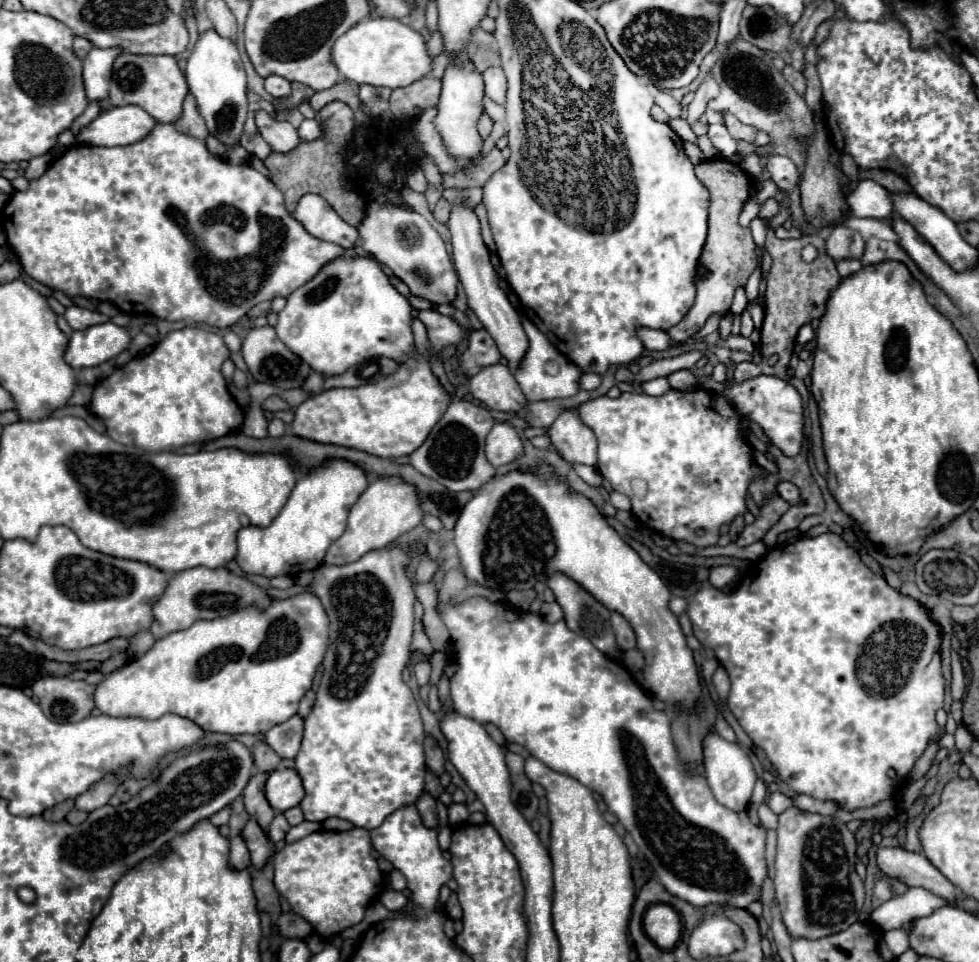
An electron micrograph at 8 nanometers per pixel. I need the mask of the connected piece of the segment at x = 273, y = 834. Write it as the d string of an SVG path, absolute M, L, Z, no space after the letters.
M277 814L277 816L273 818L273 822L271 822L271 828L269 828L269 840L271 840L273 844L281 842L281 840L285 838L285 834L287 834L289 828L291 828L291 826L287 824L285 816L283 816L283 814Z

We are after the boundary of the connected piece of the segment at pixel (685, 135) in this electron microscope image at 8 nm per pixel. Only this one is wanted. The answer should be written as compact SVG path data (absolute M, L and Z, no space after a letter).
M677 118L677 120L669 120L669 126L675 130L675 134L677 134L681 140L689 140L689 142L697 144L697 136L693 134L691 126L689 126L685 120L681 120L681 118Z

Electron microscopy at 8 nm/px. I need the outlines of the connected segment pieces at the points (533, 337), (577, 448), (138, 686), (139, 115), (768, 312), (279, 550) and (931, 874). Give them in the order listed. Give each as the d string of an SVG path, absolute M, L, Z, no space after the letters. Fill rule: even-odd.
M521 316L521 324L523 330L529 338L529 348L521 360L521 364L515 368L515 380L521 386L527 402L537 402L537 400L553 400L553 398L569 398L575 396L579 392L579 378L581 378L581 370L571 364L563 354L559 354L549 342L547 338L535 328L535 324L531 324L531 320L527 320L527 316Z
M565 410L559 414L559 418L553 422L553 426L547 432L551 444L555 446L555 450L559 452L559 456L563 460L567 460L569 464L585 464L585 466L597 466L597 438L593 434L591 428L587 428L575 410Z
M299 592L291 598L283 598L283 600L271 600L271 604L265 610L259 610L255 604L245 606L243 610L235 610L227 616L219 616L213 620L197 620L191 628L187 630L179 630L179 632L171 632L163 638L157 638L153 648L147 650L141 658L135 658L131 662L127 662L125 666L105 674L105 678L95 686L95 706L107 714L107 716L115 716L115 718L145 718L145 720L157 720L163 714L179 714L183 718L189 718L193 722L197 722L203 730L209 732L223 732L223 734L265 734L269 728L273 728L275 724L281 724L285 720L289 720L291 716L297 714L297 706L299 700L305 696L307 690L311 690L313 686L313 678L317 672L317 666L323 662L323 656L327 652L327 640L329 640L329 620L327 620L327 612L323 608L323 602L319 600L317 594L313 592Z
M123 106L103 110L91 124L83 126L75 136L77 144L87 146L127 146L139 142L157 122L139 106Z
M767 230L767 240L765 248L773 258L773 268L767 278L767 304L765 304L765 320L761 328L761 364L753 362L741 362L735 368L733 380L735 382L745 382L757 376L777 376L785 378L787 376L787 366L795 348L795 338L797 332L803 324L811 322L813 318L821 318L827 308L827 300L831 292L841 284L841 276L835 268L835 262L825 254L825 240L821 234L811 234L803 236L797 240L779 240L773 230ZM813 244L817 248L817 258L813 262L805 262L801 258L803 246ZM779 356L775 366L769 366L769 358Z
M329 460L323 468L301 478L279 516L267 528L247 526L237 534L237 564L243 574L257 574L265 578L289 574L299 570L315 570L329 544L345 532L347 512L367 488L367 478L361 468L347 460Z
M877 848L875 862L885 876L899 878L907 886L921 886L953 904L957 888L919 852L905 848Z

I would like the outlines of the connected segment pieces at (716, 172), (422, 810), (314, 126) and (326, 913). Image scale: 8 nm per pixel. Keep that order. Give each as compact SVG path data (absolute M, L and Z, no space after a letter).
M705 160L695 166L697 178L709 188L711 192L711 208L709 208L709 236L699 258L701 268L697 266L697 298L695 306L685 314L685 318L669 330L669 336L675 344L685 342L689 336L697 334L709 316L721 314L725 316L731 308L733 294L739 286L747 284L747 278L753 274L757 266L757 246L753 242L751 230L739 226L739 214L747 200L755 196L755 186L747 172L731 162L731 160Z
M423 794L419 800L417 800L417 810L419 810L419 816L423 820L423 824L427 828L439 828L439 818L437 818L437 808L435 808L435 798L431 798L429 794Z
M311 118L311 120L303 120L303 124L299 126L299 138L303 142L307 140L319 140L319 138L325 138L325 132L323 132L323 126L317 118Z
M351 828L347 832L313 832L293 844L285 844L285 848L275 854L275 888L289 902L293 912L303 916L313 926L315 934L325 940L331 940L333 934L339 934L345 928L359 924L371 900L375 900L375 896L385 888L383 872L379 870L377 860L371 856L371 850L371 836L365 828Z

